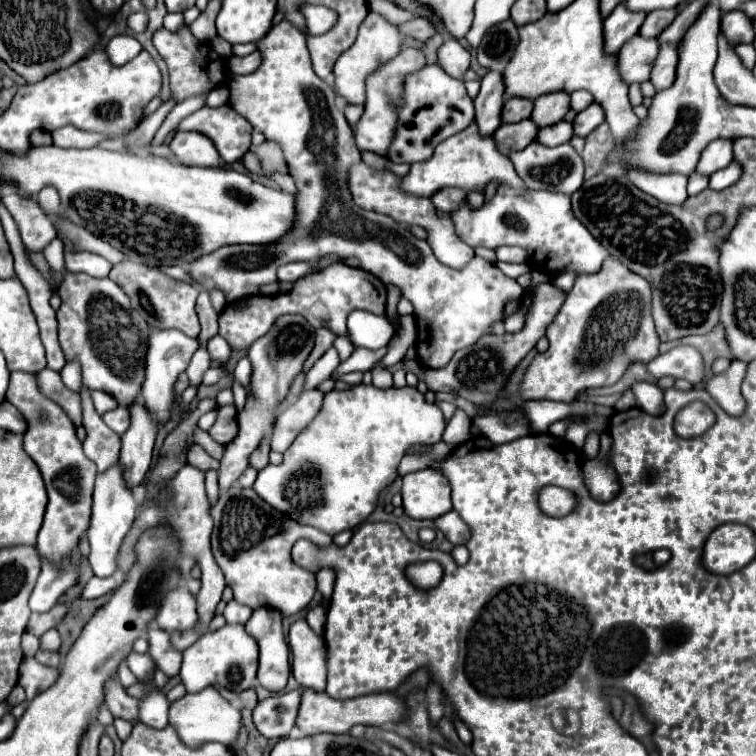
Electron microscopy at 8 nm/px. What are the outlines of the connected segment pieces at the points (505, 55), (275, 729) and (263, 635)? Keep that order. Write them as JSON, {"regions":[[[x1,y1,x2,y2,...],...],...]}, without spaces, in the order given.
{"regions":[[[512,20,492,26,484,34,480,46,476,48,478,64,488,70,500,72,502,66,506,66,506,62,512,58,516,44,518,44,518,26]],[[302,688,260,700,252,710,258,732,266,738,288,736,290,730,296,726,300,694,302,694]],[[270,608,254,610,246,622,246,632,254,636,260,646,258,682,270,692,282,692,290,674,288,644,282,634,282,614]]]}

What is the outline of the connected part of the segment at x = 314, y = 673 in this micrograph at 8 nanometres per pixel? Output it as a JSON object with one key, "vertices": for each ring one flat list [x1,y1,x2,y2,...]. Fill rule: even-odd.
{"vertices":[[296,620,290,626,288,644,292,650,292,674,298,684,306,684,314,690,326,686,326,648,324,638,318,636,306,620]]}

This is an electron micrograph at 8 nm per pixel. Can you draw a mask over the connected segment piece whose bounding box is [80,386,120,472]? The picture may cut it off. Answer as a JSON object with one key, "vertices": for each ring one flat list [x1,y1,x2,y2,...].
{"vertices":[[82,386,82,424,86,430,84,440,84,454,98,466,98,472,108,470,112,464,118,462,120,452,120,436,114,434,98,416,90,390]]}

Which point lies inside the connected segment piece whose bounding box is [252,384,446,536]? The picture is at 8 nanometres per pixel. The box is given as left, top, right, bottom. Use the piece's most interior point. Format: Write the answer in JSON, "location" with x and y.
{"location":[331,477]}

